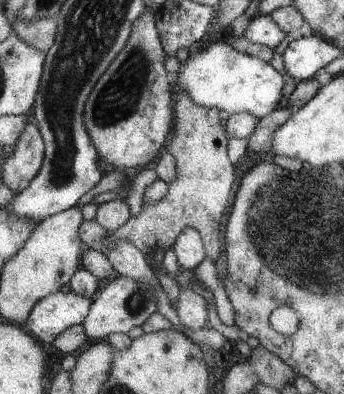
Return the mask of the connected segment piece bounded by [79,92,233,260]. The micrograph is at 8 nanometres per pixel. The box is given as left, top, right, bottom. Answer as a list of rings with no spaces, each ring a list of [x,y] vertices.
[[[177,92],[175,100],[175,132],[171,132],[171,142],[167,144],[167,152],[175,158],[175,178],[167,184],[167,194],[157,204],[143,206],[135,218],[129,218],[121,228],[107,232],[95,220],[83,220],[79,228],[79,236],[83,238],[85,248],[99,250],[105,254],[103,240],[129,240],[141,252],[147,250],[169,250],[177,242],[179,234],[185,228],[195,228],[205,246],[205,254],[211,260],[219,258],[219,230],[221,230],[221,214],[229,202],[231,184],[233,184],[233,166],[225,154],[227,136],[219,120],[219,112],[215,108],[201,108],[197,106],[191,96]]]

